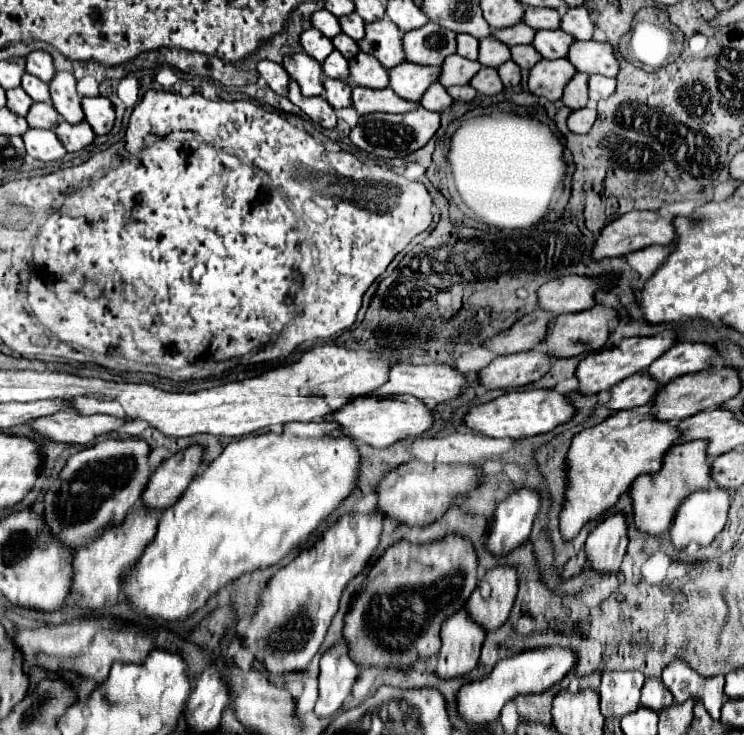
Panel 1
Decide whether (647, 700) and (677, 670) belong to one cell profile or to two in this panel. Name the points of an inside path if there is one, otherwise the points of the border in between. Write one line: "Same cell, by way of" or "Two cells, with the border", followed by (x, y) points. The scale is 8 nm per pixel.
Two cells, with the border (660, 677), (663, 679), (663, 682), (666, 684), (666, 687), (669, 687), (670, 691), (673, 693), (674, 703)

